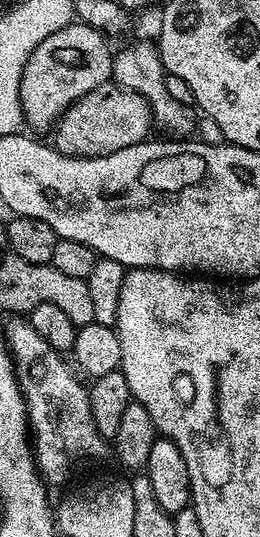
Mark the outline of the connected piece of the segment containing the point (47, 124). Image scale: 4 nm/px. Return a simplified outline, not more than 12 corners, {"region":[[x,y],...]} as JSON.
{"region":[[73,21],[30,53],[29,128],[51,132],[111,80],[114,51]]}

